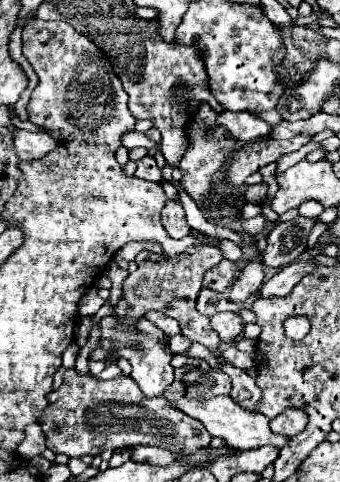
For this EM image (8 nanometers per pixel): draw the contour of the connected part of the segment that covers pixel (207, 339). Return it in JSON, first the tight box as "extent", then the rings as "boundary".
{"extent":[110,245,222,349],"boundary":[[[194,245],[172,259],[162,259],[148,251],[138,253],[134,259],[138,265],[136,271],[130,273],[122,283],[124,291],[122,297],[128,305],[128,315],[124,319],[118,317],[118,325],[114,327],[116,337],[110,337],[110,341],[122,341],[122,345],[134,345],[134,333],[140,333],[136,329],[136,323],[144,319],[148,311],[162,311],[164,315],[180,323],[180,331],[184,337],[202,343],[208,349],[216,349],[220,345],[220,339],[210,329],[210,319],[196,311],[196,295],[200,293],[200,277],[208,269],[212,269],[220,259],[222,259],[220,249],[214,245]]]}

